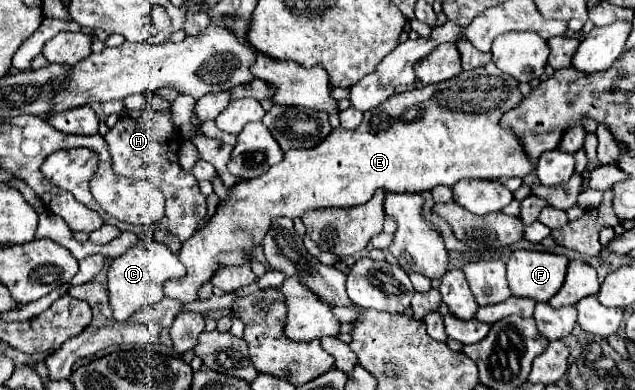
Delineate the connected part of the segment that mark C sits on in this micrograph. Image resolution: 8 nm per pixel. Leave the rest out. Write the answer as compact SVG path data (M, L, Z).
M138 240L138 244L134 244L122 256L114 258L108 266L108 296L114 310L114 318L118 322L126 322L126 318L142 306L152 306L160 302L164 298L164 282L170 278L180 278L184 276L184 272L186 268L166 244L156 240Z

